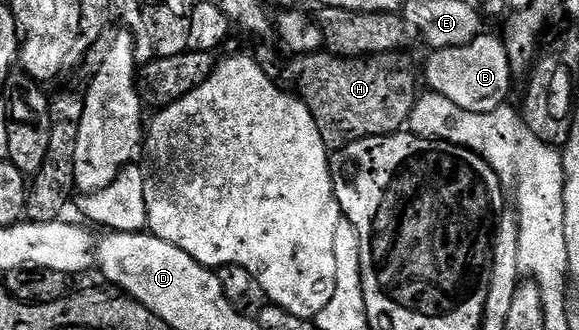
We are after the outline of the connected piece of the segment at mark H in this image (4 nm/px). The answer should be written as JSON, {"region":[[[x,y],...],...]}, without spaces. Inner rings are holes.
{"region":[[[319,52],[293,59],[289,85],[308,112],[312,112],[327,151],[339,150],[362,138],[397,134],[409,123],[412,108],[420,97],[420,74],[414,71],[414,62],[408,55],[388,52],[368,54],[365,58],[341,58],[338,54]]]}

